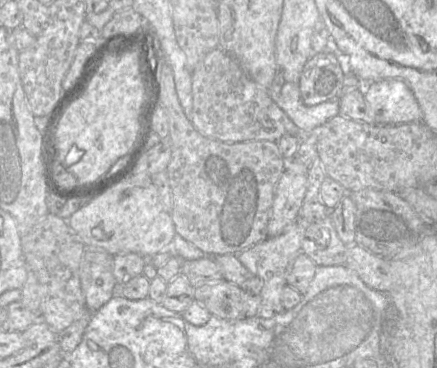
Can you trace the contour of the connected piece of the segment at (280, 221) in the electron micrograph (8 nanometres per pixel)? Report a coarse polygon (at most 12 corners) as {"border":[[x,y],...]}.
{"border":[[288,160],[273,200],[268,236],[300,219],[307,167]]}

